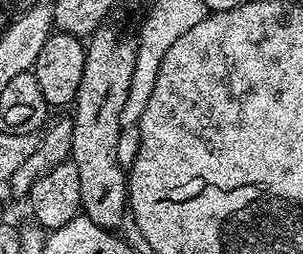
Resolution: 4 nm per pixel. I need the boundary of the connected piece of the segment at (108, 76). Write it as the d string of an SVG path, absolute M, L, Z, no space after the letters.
M108 28L97 29L86 41L82 83L70 113L74 127L70 159L74 167L78 167L83 216L89 217L98 227L116 231L123 226L129 210L128 179L125 166L118 159L118 139L122 128L122 106L130 91L130 78L134 75L137 38Z

